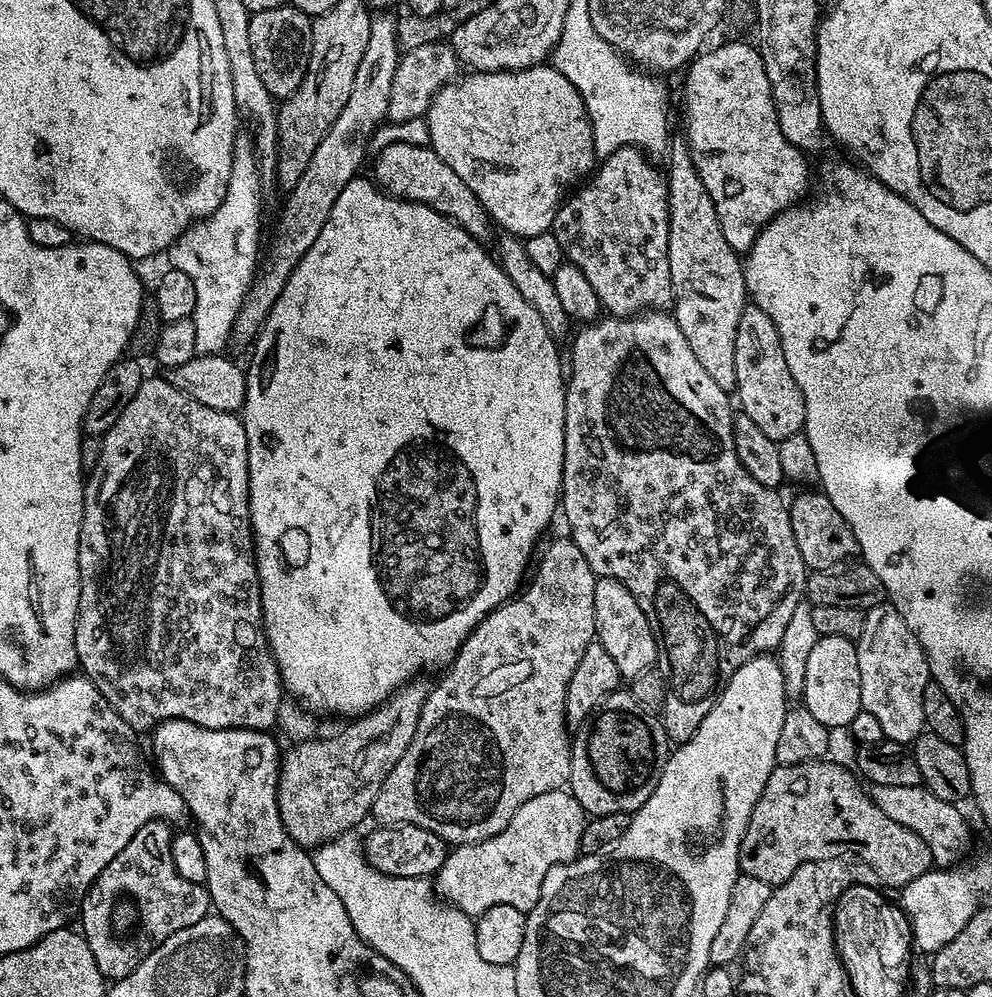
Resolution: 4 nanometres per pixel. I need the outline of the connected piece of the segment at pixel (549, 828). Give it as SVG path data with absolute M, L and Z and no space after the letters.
M571 791L538 794L538 798L530 798L530 802L518 806L518 814L514 814L514 818L510 818L510 822L506 822L506 826L498 834L473 844L453 847L434 877L434 891L441 901L473 918L490 910L490 906L514 906L527 913L538 902L542 882L549 870L559 864L569 864L580 855L585 823L584 807L572 797Z

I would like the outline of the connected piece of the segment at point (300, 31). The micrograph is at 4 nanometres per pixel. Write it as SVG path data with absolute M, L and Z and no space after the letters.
M285 6L274 10L253 12L250 18L250 54L254 54L254 66L266 85L266 90L283 102L294 95L308 69L312 49L312 20L305 12Z

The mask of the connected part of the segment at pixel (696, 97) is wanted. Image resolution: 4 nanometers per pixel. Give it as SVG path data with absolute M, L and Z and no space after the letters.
M732 40L729 44L711 48L701 51L683 73L683 131L698 174L706 190L710 190L710 198L714 202L726 242L730 242L736 253L746 254L754 246L764 226L803 197L800 195L808 188L808 164L804 161L807 160L805 153L788 142L782 134L778 114L774 110L770 78L766 78L766 66L762 66L759 47L752 42L743 44L740 40Z

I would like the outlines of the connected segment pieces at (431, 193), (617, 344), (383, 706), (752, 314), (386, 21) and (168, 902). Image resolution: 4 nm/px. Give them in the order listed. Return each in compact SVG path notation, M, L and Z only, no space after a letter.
M427 143L386 145L376 156L374 180L390 196L397 196L399 200L413 200L438 210L438 214L465 228L475 240L488 242L488 239L493 239L493 221L482 202L474 198L474 190L470 190L470 186L466 186L466 182L462 182L462 178L458 178L458 174L454 174L454 170L450 170L450 166L446 166L446 162L442 162L442 158L438 158Z
M653 310L638 316L609 315L579 330L581 332L572 344L572 368L570 364L564 389L562 516L564 512L568 528L572 531L569 532L571 540L578 550L582 550L582 554L588 556L597 577L609 576L622 582L622 586L634 594L638 606L642 606L642 614L646 614L656 639L656 651L662 668L663 664L665 668L663 671L667 673L668 693L662 713L664 729L669 741L682 745L698 730L702 718L710 714L716 699L722 690L726 690L730 678L734 678L739 668L756 656L772 654L779 649L782 633L786 631L794 609L805 599L810 570L802 562L802 550L798 550L798 542L794 540L794 526L790 524L786 500L779 496L781 493L777 489L762 486L762 482L752 478L750 470L746 470L738 458L732 429L733 401L729 393L716 385L710 374L706 374L702 362L698 362L694 350L690 350L690 342L686 342L686 334L682 334L675 315L664 310Z
M413 678L408 681L402 688L396 689L388 699L379 704L377 708L373 708L370 712L365 712L362 716L357 716L345 726L341 732L336 732L333 736L328 736L325 740L316 740L317 738L309 738L293 743L292 749L283 753L280 762L280 778L278 780L278 810L282 818L282 826L286 830L286 834L290 834L290 838L294 838L294 842L298 842L301 848L315 850L322 844L329 844L332 840L338 839L340 836L347 836L353 831L355 824L360 824L364 819L372 816L372 807L378 798L378 790L382 790L382 782L386 782L386 778L390 774L390 770L394 770L394 766L398 766L398 758L402 758L402 754L406 754L406 750L410 750L410 742L414 742L414 734L418 730L418 718L422 714L422 706L426 702L430 684L424 681L424 678Z
M745 303L742 318L738 318L738 338L734 338L734 389L738 408L774 441L785 442L804 427L806 406L790 366L786 366L786 354L782 354L782 342L778 338L778 326L770 322L770 314L757 304Z
M376 14L372 18L372 29L370 30L370 42L366 42L366 54L362 54L362 62L358 62L358 70L354 74L354 86L350 90L350 98L346 98L346 106L342 106L342 114L330 126L326 138L318 142L318 150L314 150L314 158L310 158L310 166L306 166L306 171L302 178L287 193L288 201L284 204L284 210L280 214L280 225L276 228L276 233L272 236L272 245L267 245L266 252L268 256L263 261L262 267L257 271L256 278L252 282L252 288L244 296L242 306L238 310L238 318L234 318L232 327L231 347L251 349L256 343L256 338L264 329L266 318L278 302L290 274L298 266L298 262L314 246L314 241L318 239L318 234L322 234L322 226L326 226L326 218L330 218L330 210L334 210L334 202L338 199L338 194L342 194L342 186L346 182L357 179L360 163L364 160L364 143L368 140L368 135L379 126L385 123L390 106L390 88L394 86L394 76L396 67L400 65L402 49L400 42L396 38L396 20L388 17L388 14Z
M163 820L146 822L84 895L78 924L80 920L84 941L90 946L90 954L94 954L105 981L126 978L166 938L209 915L207 887L186 882L174 870L174 858L170 858L173 835L173 829Z

